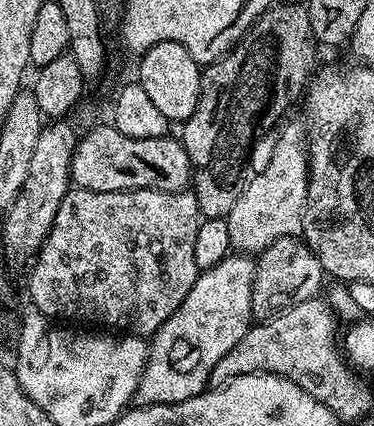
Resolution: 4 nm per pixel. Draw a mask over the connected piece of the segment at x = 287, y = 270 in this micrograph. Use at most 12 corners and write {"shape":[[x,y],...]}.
{"shape":[[301,237],[261,250],[258,322],[318,296],[327,277]]}

